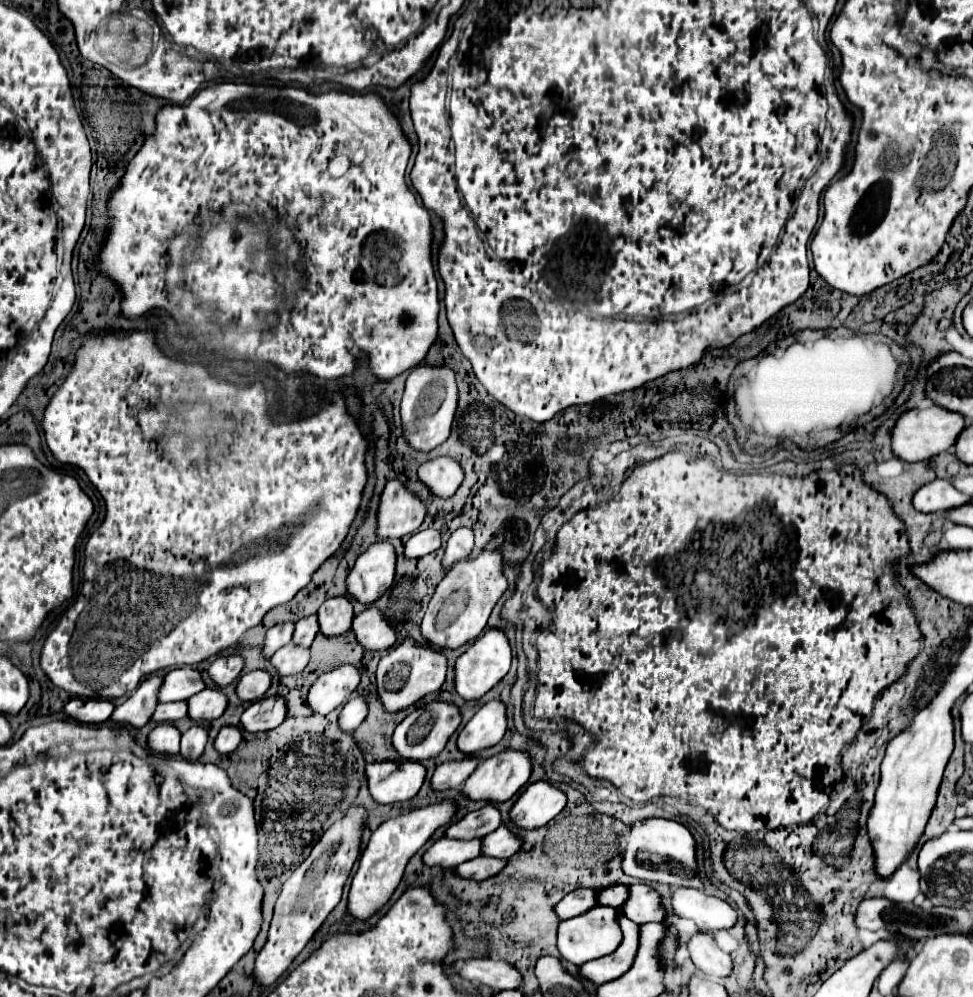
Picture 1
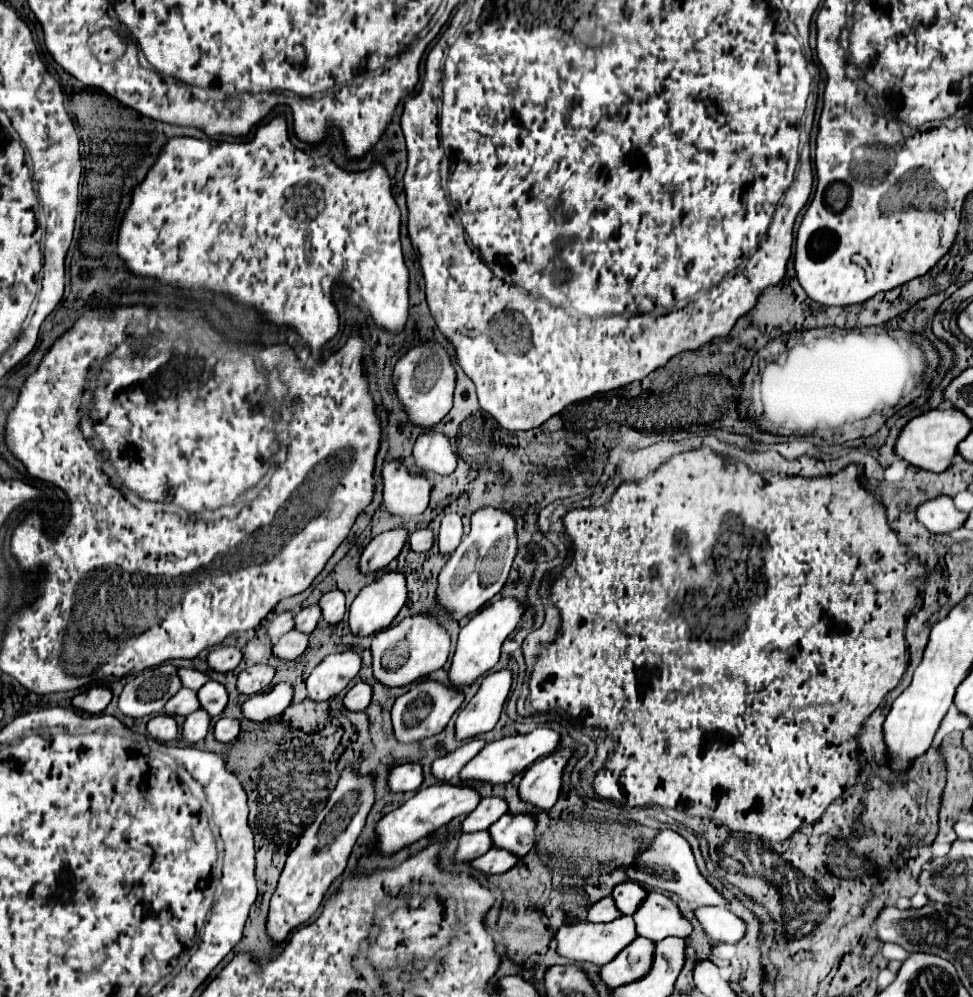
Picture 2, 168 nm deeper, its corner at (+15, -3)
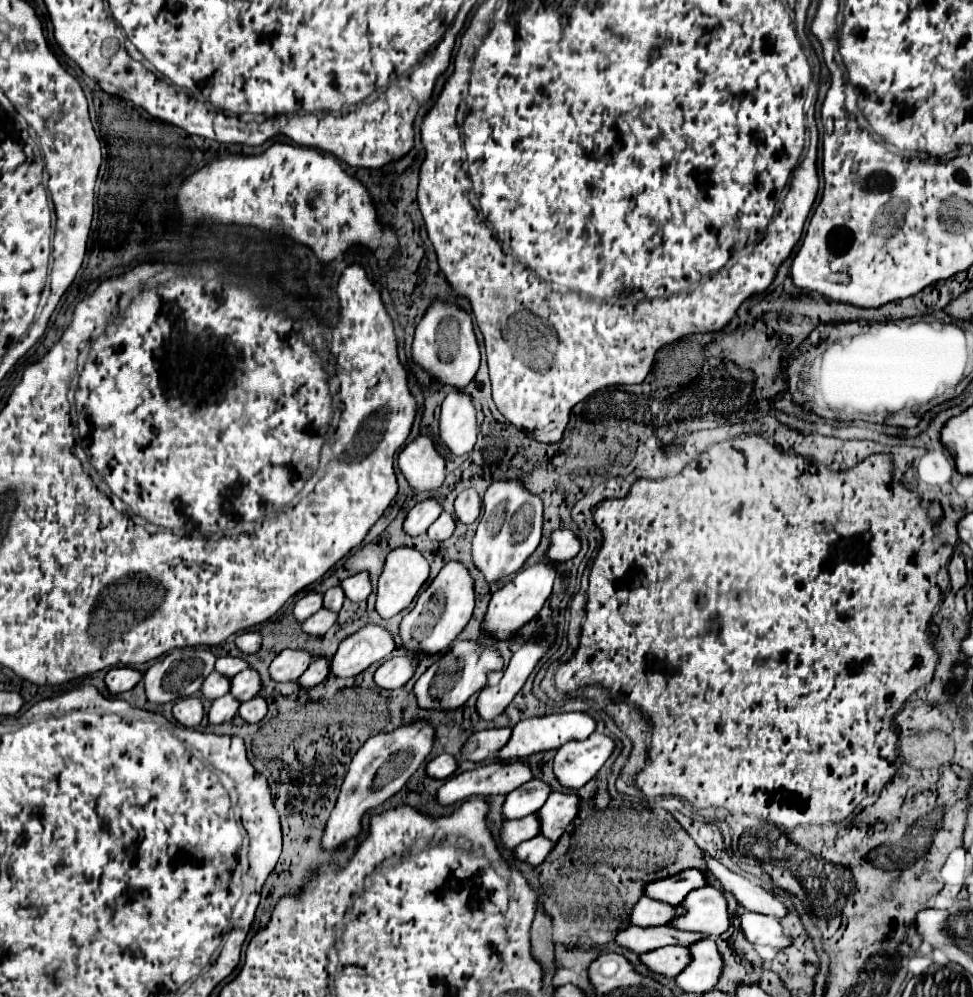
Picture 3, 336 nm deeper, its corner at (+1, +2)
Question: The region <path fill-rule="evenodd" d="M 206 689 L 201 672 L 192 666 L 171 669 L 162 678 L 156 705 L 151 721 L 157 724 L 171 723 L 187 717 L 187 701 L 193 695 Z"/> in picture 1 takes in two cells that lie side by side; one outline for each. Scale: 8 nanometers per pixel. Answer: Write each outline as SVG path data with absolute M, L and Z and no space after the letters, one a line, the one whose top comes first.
M180 666L171 669L162 678L158 692L158 703L185 701L206 689L201 672L192 666Z
M174 701L170 703L158 703L156 705L151 721L157 724L171 723L182 720L187 717L187 701Z

